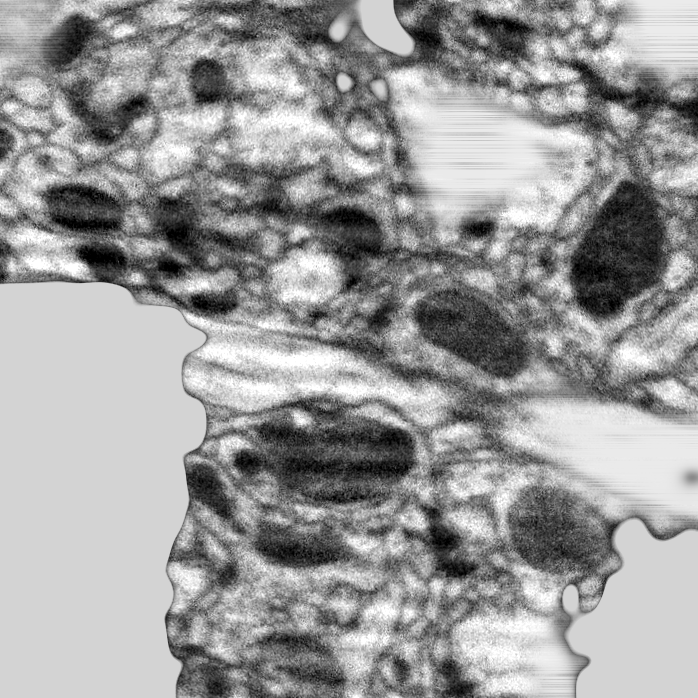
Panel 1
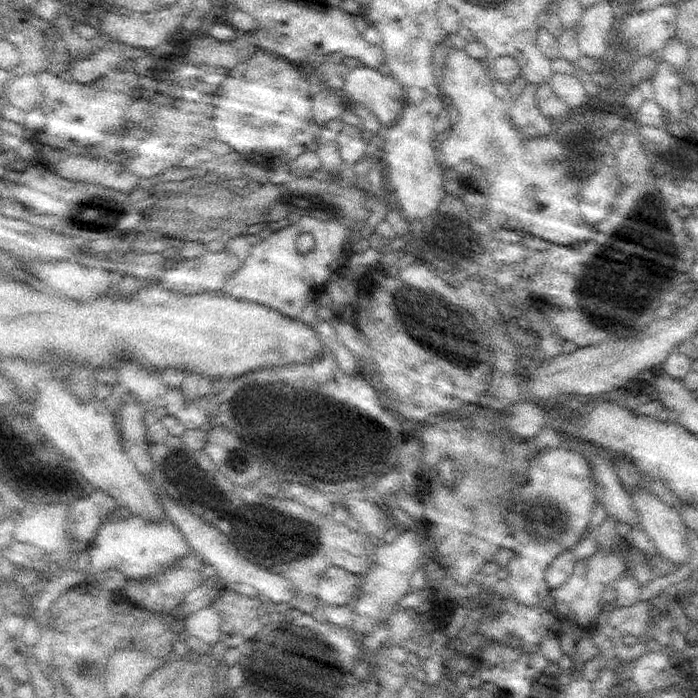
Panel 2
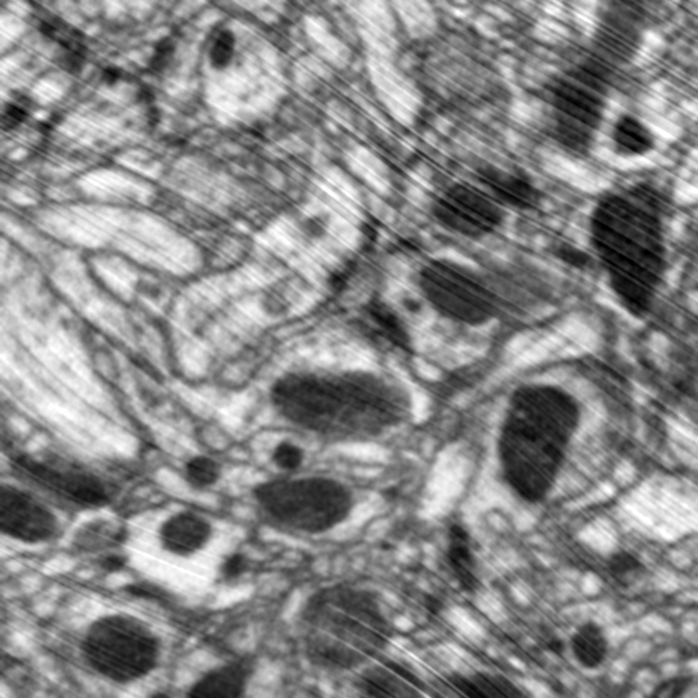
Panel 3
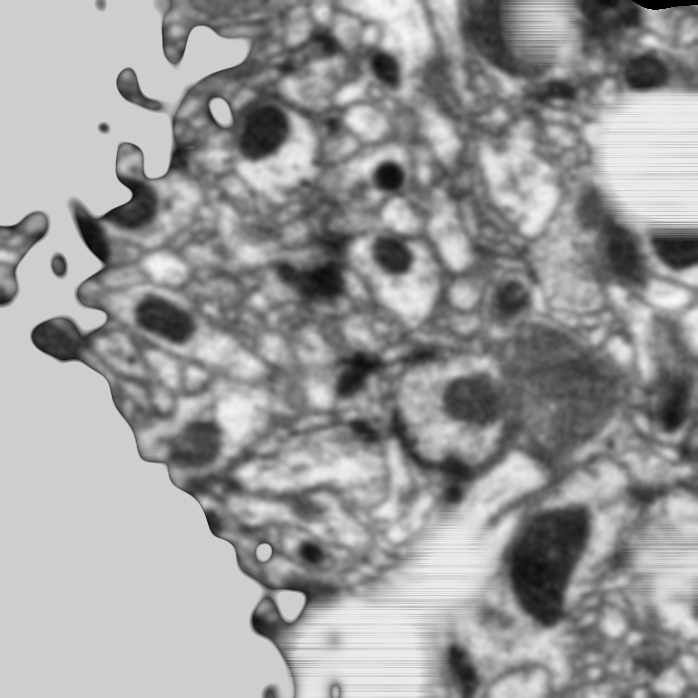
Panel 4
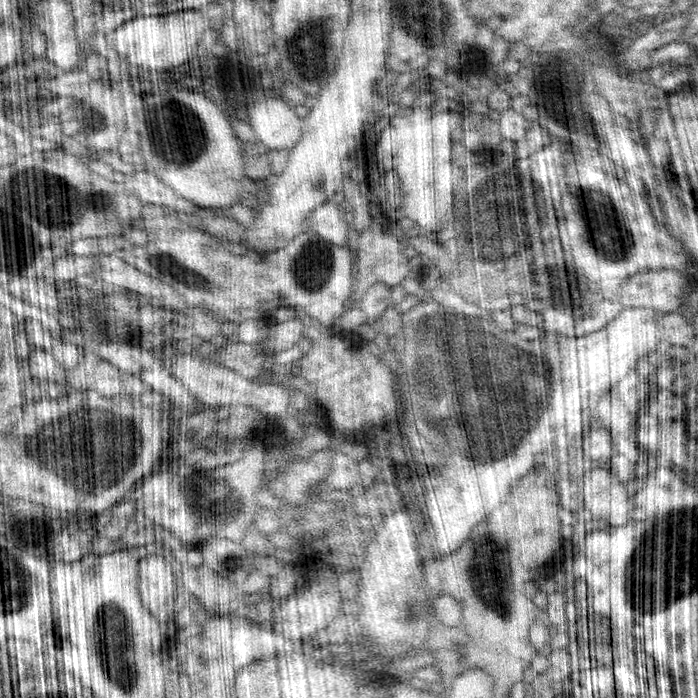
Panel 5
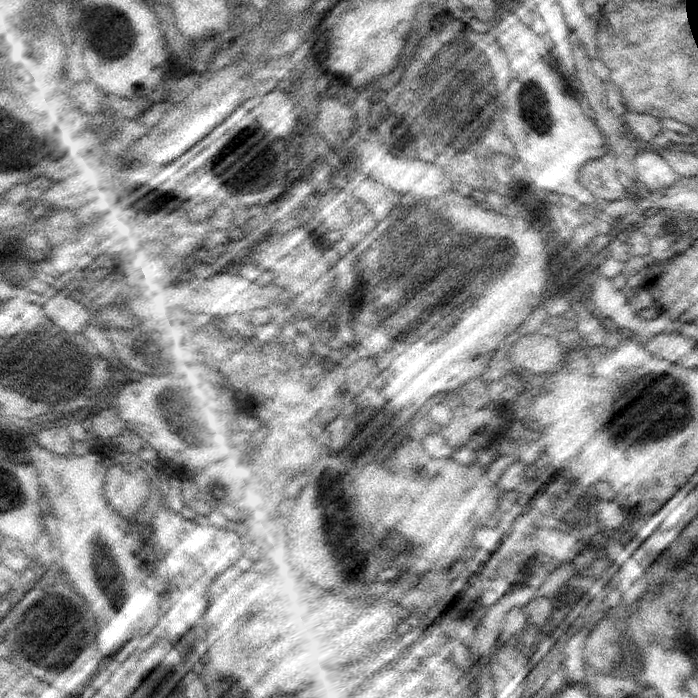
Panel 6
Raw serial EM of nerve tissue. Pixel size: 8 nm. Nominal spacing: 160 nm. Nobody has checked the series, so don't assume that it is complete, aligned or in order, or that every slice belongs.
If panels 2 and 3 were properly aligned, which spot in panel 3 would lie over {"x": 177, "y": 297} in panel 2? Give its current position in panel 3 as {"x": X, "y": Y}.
{"x": 196, "y": 277}

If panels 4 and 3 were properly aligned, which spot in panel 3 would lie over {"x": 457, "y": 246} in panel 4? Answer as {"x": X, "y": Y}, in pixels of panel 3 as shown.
{"x": 395, "y": 148}

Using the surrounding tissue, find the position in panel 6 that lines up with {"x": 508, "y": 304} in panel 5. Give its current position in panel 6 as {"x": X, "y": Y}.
{"x": 475, "y": 184}

